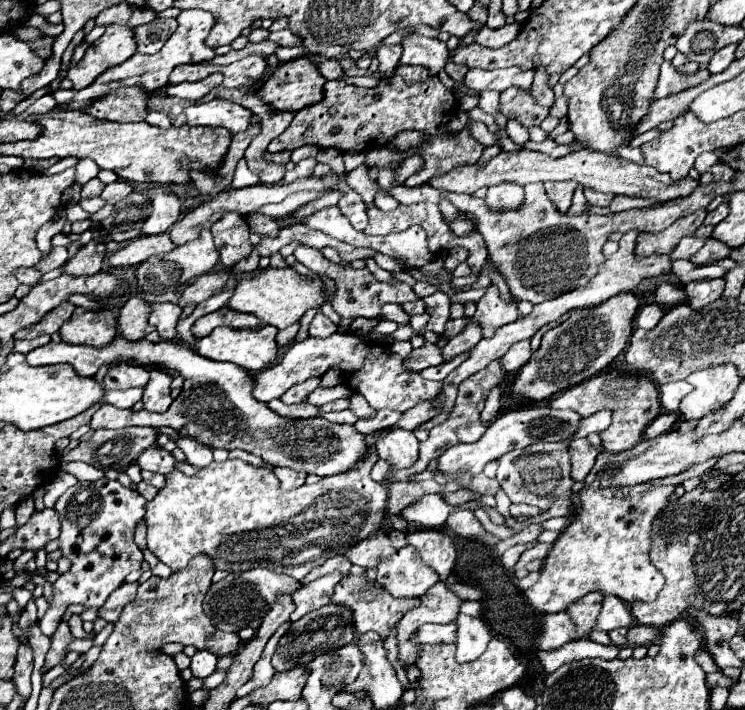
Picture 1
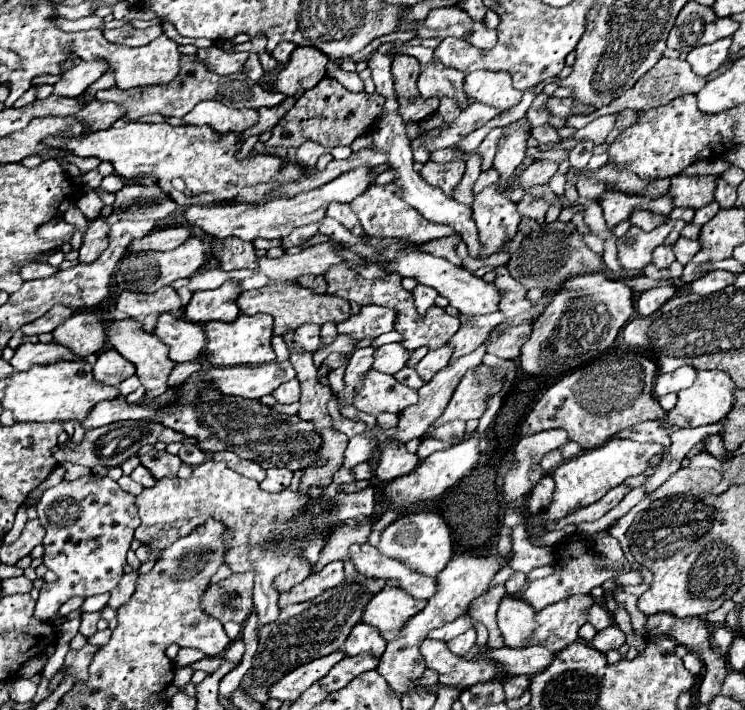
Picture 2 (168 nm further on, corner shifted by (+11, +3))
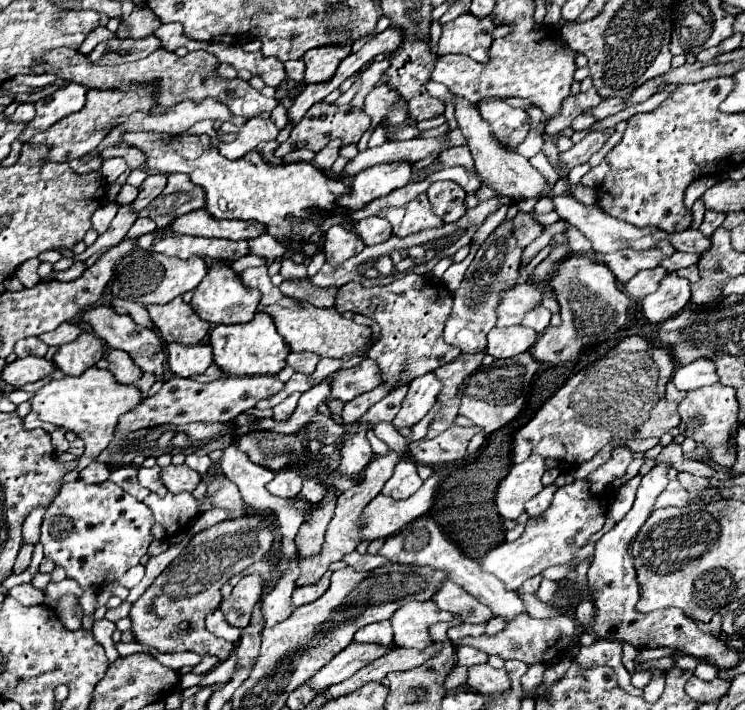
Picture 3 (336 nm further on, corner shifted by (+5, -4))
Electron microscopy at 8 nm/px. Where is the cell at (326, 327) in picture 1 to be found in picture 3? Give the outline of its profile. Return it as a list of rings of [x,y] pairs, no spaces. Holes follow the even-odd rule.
[[[309,351],[289,353],[289,355],[287,355],[287,365],[293,367],[295,371],[299,371],[299,373],[305,373],[305,375],[311,375],[311,373],[315,371],[317,363],[319,363],[319,355],[309,353]]]

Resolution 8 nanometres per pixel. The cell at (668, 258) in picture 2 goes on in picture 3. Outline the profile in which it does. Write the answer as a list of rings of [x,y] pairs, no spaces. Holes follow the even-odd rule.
[[[655,267],[655,269],[645,269],[639,271],[627,285],[625,291],[629,291],[629,297],[633,299],[643,299],[645,295],[653,293],[659,287],[659,281],[667,275],[667,271],[663,267]]]

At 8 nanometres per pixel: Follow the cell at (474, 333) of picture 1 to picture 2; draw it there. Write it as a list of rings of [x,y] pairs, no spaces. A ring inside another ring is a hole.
[[[445,344],[445,346],[439,348],[439,350],[429,350],[427,356],[415,366],[417,374],[419,374],[425,382],[429,382],[429,380],[451,360],[451,354],[453,354],[453,348],[451,348],[449,344]]]

